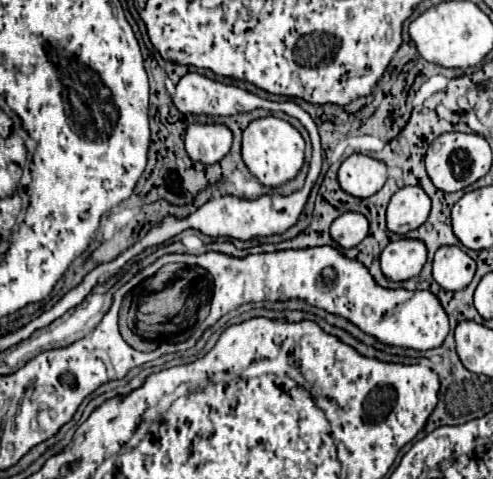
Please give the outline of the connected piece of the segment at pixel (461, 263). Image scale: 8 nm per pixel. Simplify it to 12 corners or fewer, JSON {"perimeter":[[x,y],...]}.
{"perimeter":[[441,246],[433,280],[445,290],[463,290],[475,260],[457,246]]}

